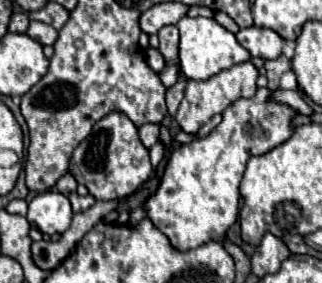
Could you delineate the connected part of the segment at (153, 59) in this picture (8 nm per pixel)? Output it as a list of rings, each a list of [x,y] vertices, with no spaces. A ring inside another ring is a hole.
[[[146,48],[146,62],[148,62],[148,66],[150,66],[154,72],[160,72],[160,70],[166,66],[164,56],[162,56],[160,50],[156,50],[156,48]]]

